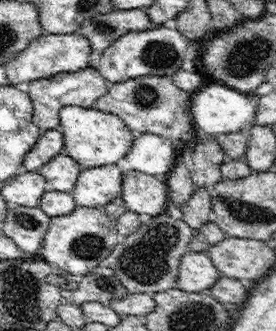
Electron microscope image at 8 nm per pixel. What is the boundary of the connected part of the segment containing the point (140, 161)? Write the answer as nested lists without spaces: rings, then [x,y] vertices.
[[[142,133],[136,135],[131,149],[124,157],[133,170],[166,182],[177,155],[179,151],[171,144],[171,140],[154,133]]]

